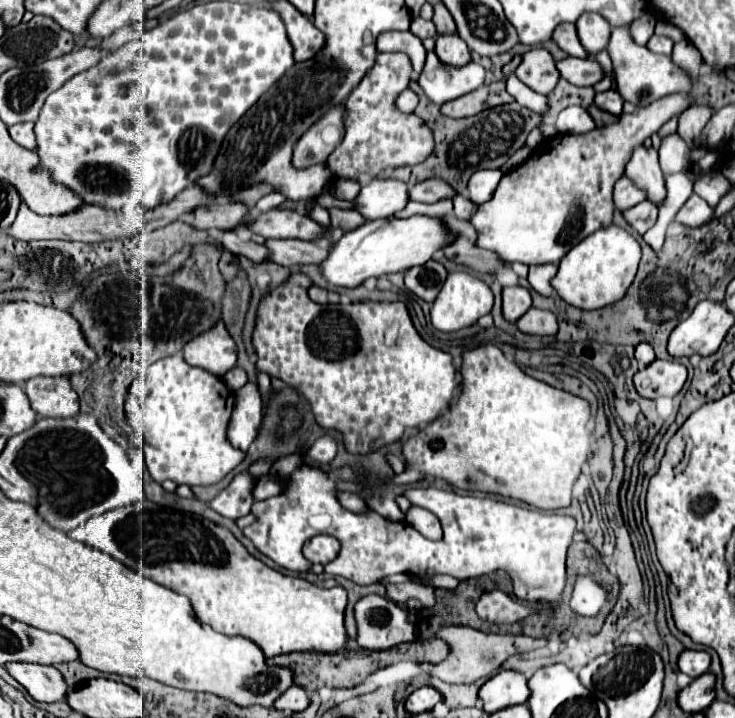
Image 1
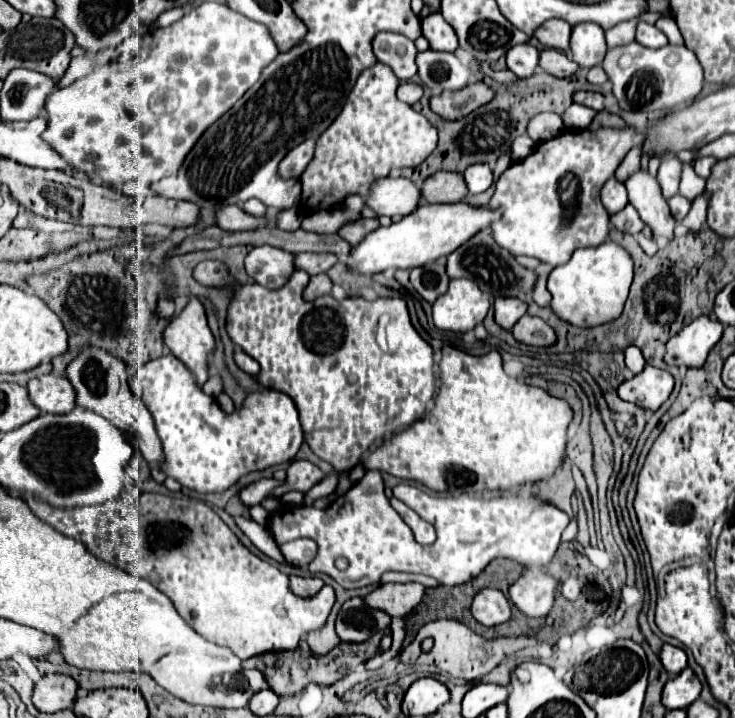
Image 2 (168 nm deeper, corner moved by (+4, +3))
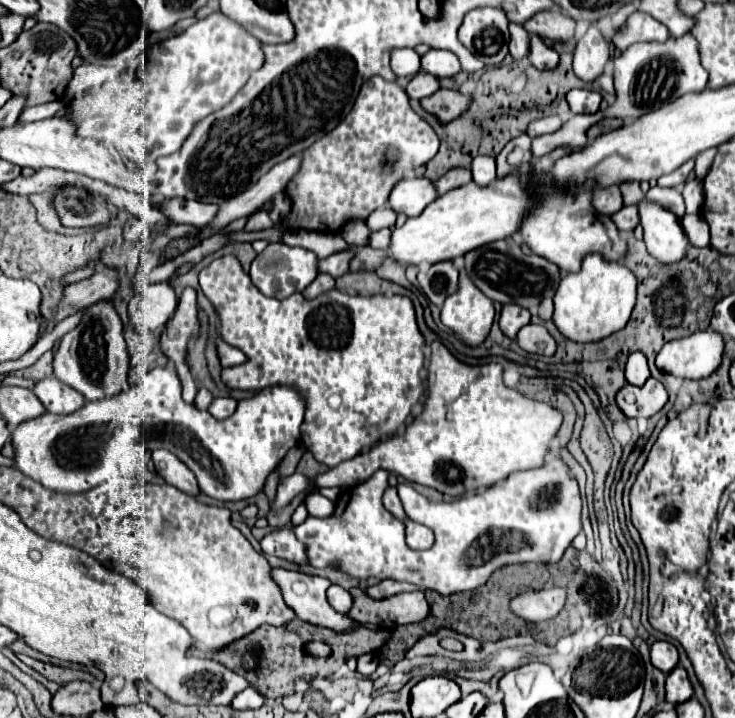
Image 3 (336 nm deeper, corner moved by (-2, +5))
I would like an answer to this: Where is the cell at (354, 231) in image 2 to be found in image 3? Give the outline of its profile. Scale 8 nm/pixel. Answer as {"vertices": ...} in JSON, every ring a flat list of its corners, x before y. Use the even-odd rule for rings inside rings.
{"vertices":[[384,228,370,234,369,246,375,249,387,250,390,240,391,229]]}

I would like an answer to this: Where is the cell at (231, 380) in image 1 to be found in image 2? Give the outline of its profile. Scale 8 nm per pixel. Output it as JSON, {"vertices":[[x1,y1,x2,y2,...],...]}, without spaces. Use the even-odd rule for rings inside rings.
{"vertices":[[211,376,205,384,203,384,203,388,201,388,205,394,209,394,209,396,219,396,221,392,223,392,223,386,221,386,221,378,219,376]]}

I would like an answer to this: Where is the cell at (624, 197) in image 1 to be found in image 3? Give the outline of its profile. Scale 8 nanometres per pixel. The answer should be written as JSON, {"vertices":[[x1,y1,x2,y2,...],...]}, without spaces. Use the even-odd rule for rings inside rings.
{"vertices":[[617,184,607,186,607,188,597,188,593,194,593,202,599,214,609,214,609,216,613,216,615,212,623,208,623,196]]}

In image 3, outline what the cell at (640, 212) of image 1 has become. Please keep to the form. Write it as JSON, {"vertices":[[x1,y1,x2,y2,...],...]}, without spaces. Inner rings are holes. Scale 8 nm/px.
{"vertices":[[623,206,619,212,615,212,613,216,613,222,619,230,627,230,627,232,633,232,635,226,639,224,639,214,637,214,637,206]]}

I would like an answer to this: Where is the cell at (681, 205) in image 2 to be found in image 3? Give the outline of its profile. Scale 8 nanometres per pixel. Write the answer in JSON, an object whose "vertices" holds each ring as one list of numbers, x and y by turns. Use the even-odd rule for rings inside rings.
{"vertices":[[653,186,649,188,649,192,645,194,645,198,649,200,655,200,655,202,663,202,663,206,667,210,671,210,673,214,677,214,679,218,683,218,685,214,685,204,683,204,683,196,679,190,675,188,661,188,661,186]]}

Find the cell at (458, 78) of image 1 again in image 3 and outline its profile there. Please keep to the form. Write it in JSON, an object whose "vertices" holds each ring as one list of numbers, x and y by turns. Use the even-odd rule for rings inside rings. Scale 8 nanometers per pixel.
{"vertices":[[429,50,425,56,421,56,421,66,435,78,453,78,461,72,459,58,449,50]]}

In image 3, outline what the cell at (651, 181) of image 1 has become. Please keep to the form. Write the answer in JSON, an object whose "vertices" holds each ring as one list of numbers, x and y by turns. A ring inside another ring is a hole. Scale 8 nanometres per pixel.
{"vertices":[[643,198,639,202,639,218,645,230,645,244,651,256,663,264,677,262,685,256,689,238,685,236,679,218,657,202]]}

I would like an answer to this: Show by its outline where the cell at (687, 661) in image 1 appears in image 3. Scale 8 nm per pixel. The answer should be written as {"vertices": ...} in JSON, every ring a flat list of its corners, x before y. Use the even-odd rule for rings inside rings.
{"vertices":[[655,642,651,646,651,662,655,668,669,674,679,664,677,646,673,646,671,642]]}

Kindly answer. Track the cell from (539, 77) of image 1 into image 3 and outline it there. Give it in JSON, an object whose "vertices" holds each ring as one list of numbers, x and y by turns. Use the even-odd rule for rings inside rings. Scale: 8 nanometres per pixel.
{"vertices":[[509,24,509,32,511,32,511,42,509,42,509,52,515,60,523,60,527,58,527,50,529,50,529,34,525,32,523,26,519,24]]}

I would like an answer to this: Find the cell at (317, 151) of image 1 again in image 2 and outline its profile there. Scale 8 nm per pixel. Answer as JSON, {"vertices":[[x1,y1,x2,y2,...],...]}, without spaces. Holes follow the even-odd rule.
{"vertices":[[315,138,305,140,297,148,293,148,281,162,279,162,279,176,281,178,299,178,301,172,307,168,309,160,313,158,313,148,315,148]]}

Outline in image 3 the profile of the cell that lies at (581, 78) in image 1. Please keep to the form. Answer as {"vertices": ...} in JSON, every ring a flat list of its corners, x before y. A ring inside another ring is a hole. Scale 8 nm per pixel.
{"vertices":[[531,36,529,60,539,70,551,70,551,68,559,66,559,54,551,46,543,44,543,40,539,36]]}

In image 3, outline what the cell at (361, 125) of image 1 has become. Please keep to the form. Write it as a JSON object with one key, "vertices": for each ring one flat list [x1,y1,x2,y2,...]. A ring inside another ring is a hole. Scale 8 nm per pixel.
{"vertices":[[369,78,355,100,353,110,347,118,323,138,319,138,311,148,303,152,303,164,295,178,287,184,287,194,291,196,293,208,283,220,289,230,315,230,315,232,337,232,351,218,367,218,373,210,387,204,391,188,403,178,403,172,427,164,439,150,439,138,435,130,419,118,409,106,405,88,395,80,387,82,385,78]]}

